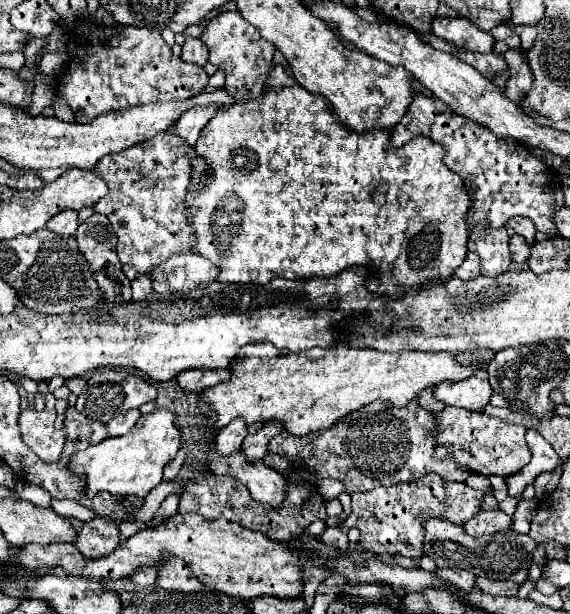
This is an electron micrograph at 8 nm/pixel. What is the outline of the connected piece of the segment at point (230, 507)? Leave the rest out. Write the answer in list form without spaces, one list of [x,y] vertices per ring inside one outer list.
[[[197,468],[195,476],[187,482],[185,490],[181,492],[179,512],[181,514],[183,512],[195,512],[195,514],[201,514],[207,520],[227,518],[229,522],[237,522],[245,528],[263,532],[273,542],[285,542],[285,540],[293,538],[295,534],[303,532],[315,520],[327,520],[325,500],[313,486],[309,486],[309,490],[307,490],[305,484],[293,484],[293,482],[287,480],[285,488],[287,488],[285,500],[277,510],[269,504],[253,500],[249,490],[239,480],[235,480],[231,476],[215,476],[205,468]]]

